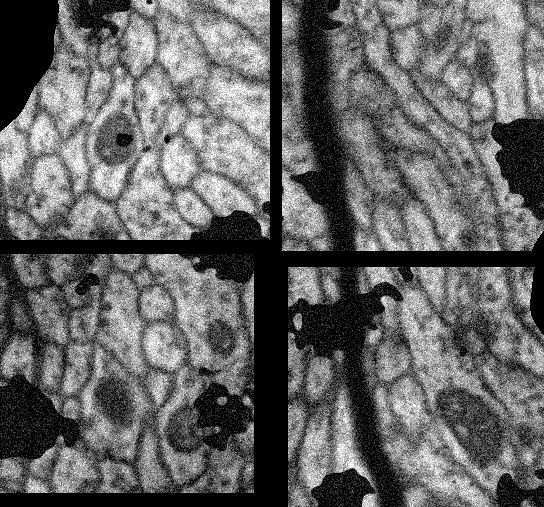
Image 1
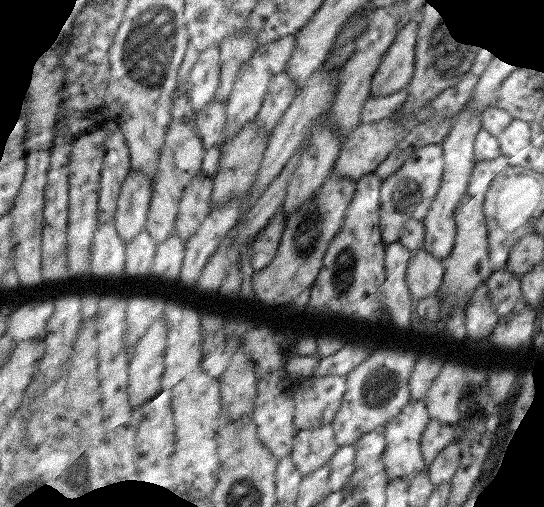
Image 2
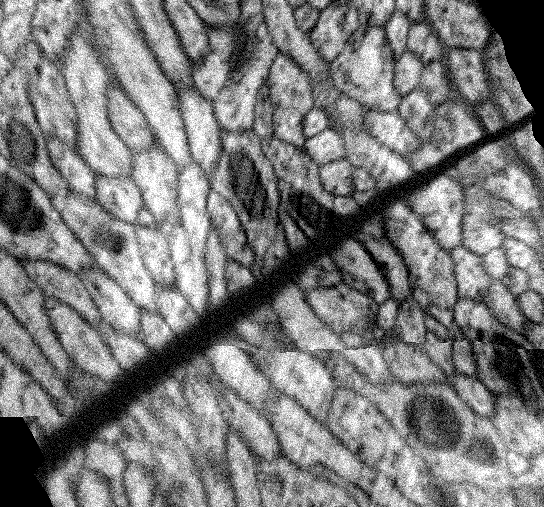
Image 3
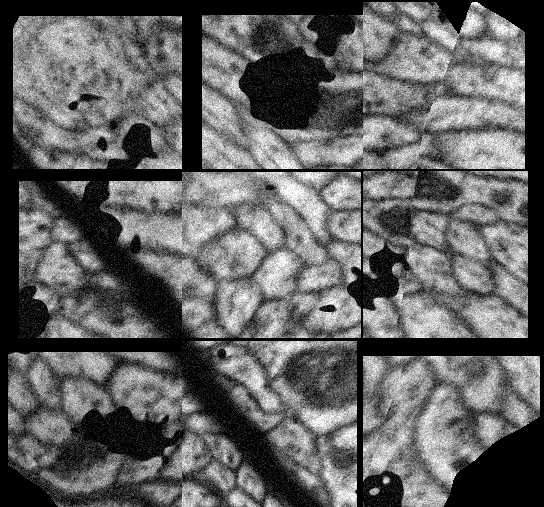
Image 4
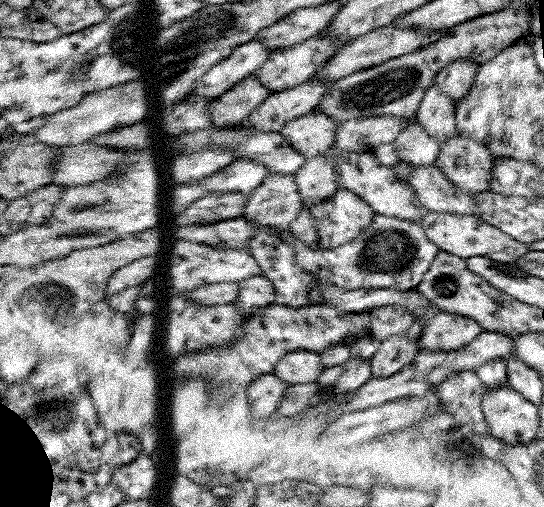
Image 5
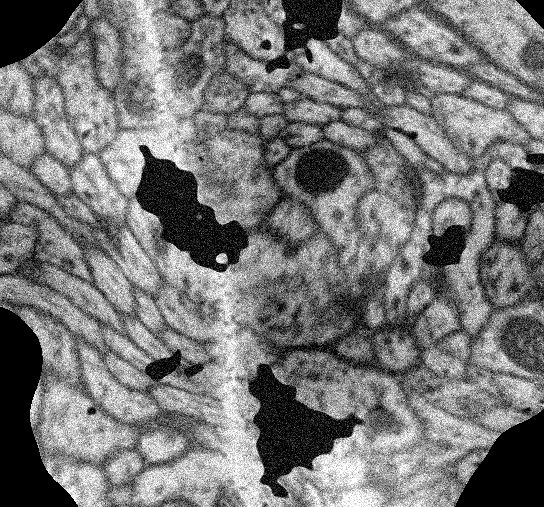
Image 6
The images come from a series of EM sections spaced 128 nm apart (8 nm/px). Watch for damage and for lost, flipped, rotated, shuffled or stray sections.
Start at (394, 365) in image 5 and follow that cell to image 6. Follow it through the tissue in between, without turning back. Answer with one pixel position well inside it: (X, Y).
(224, 94)

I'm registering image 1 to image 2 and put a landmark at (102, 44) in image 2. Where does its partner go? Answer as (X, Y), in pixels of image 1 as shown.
(522, 405)

